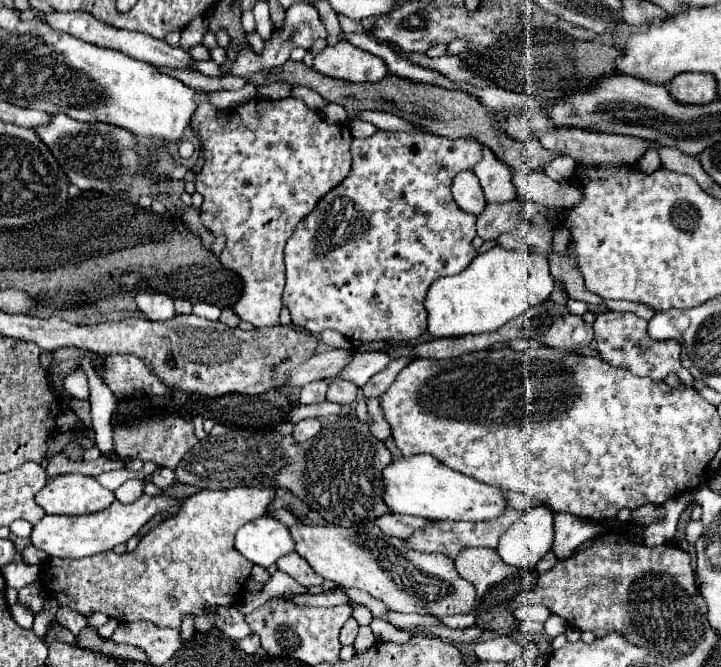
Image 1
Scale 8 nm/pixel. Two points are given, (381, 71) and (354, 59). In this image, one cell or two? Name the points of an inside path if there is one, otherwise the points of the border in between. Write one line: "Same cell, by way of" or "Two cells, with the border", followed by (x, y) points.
Same cell, by way of (370, 61), (356, 61)

